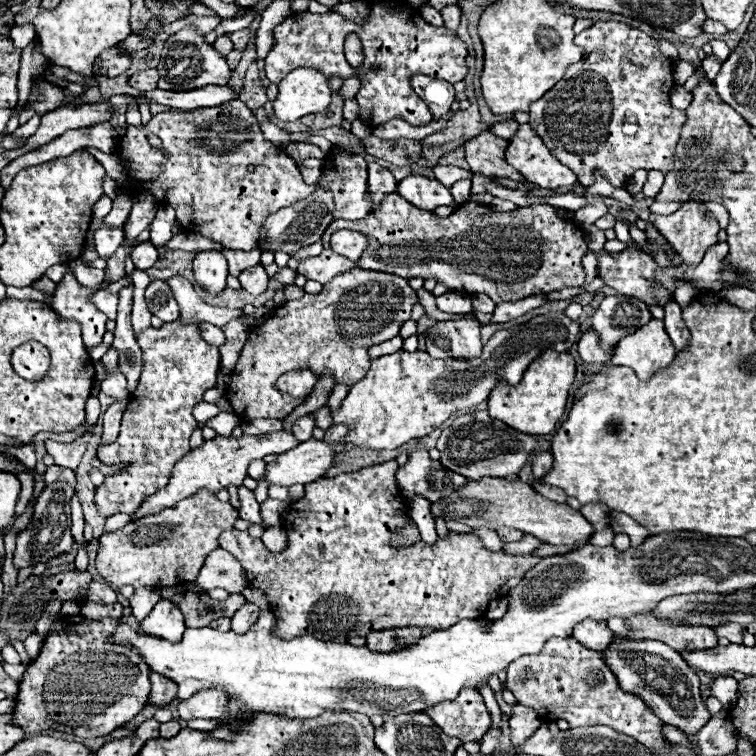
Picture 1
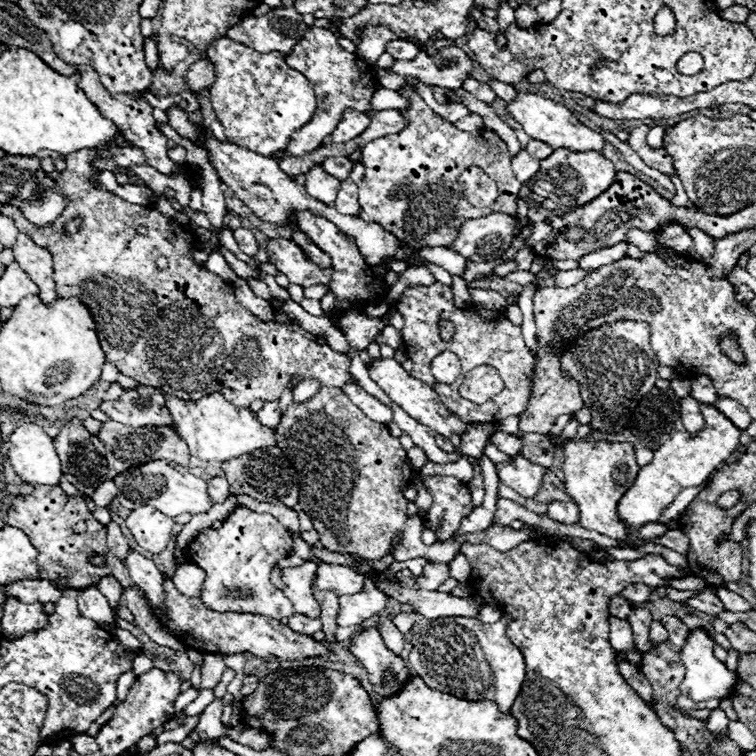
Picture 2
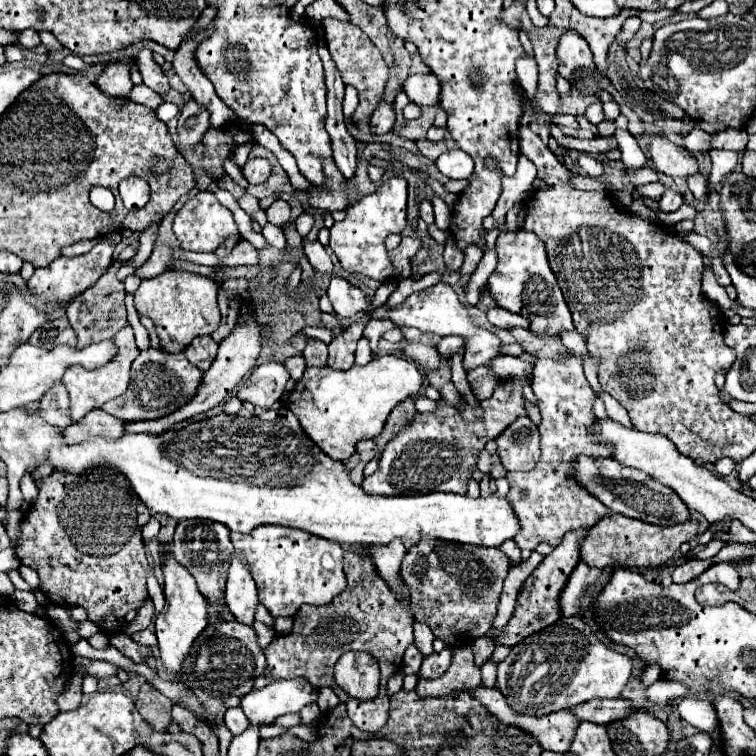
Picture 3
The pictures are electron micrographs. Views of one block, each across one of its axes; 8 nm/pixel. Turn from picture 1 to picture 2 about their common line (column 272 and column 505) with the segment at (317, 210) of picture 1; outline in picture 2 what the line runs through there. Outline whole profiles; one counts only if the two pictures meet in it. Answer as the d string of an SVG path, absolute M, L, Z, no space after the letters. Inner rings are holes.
M492 212L478 220L466 220L452 250L474 262L496 260L516 240L516 220L518 216L504 212Z

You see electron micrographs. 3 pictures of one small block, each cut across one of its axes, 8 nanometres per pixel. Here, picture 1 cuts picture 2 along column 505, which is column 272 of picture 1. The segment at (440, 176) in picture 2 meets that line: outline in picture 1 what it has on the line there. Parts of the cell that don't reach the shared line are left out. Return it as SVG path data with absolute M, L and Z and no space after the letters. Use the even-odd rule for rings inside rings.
M232 100L214 108L196 108L190 112L166 110L152 116L148 124L126 126L122 130L118 154L122 162L122 174L126 180L120 184L126 192L148 192L154 196L156 204L172 206L176 210L176 220L188 234L202 234L228 250L254 250L256 234L264 218L284 206L292 206L310 194L314 194L316 184L306 184L296 162L284 152L284 148L268 142L258 126L256 116L242 100ZM148 134L156 134L162 140L162 148L152 148L148 144ZM254 164L256 170L248 172L246 166Z

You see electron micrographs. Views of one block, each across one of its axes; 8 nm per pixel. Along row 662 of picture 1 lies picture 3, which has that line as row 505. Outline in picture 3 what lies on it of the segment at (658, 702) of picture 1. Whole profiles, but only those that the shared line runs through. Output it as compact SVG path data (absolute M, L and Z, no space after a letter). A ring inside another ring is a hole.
M580 456L574 466L574 478L588 490L592 492L600 502L610 506L614 512L624 514L628 518L644 520L662 528L686 522L690 518L688 506L682 502L682 498L668 486L656 482L650 474L644 474L642 470L622 466L620 462L612 458L588 458Z

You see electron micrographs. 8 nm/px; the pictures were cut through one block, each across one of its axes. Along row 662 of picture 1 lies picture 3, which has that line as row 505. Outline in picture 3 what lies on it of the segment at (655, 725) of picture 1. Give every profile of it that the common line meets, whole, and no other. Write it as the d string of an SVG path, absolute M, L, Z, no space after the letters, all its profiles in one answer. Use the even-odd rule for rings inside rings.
M568 354L564 362L536 360L532 390L540 400L538 408L542 412L542 424L538 426L542 438L542 458L530 472L508 472L508 502L520 522L520 532L514 540L522 550L534 550L540 542L558 546L566 532L590 528L602 518L614 514L608 506L596 500L596 496L584 490L576 478L572 478L572 468L580 454L592 458L612 458L612 446L602 444L592 436L592 428L596 426L596 416L592 412L596 394L584 376L582 360L574 354ZM522 490L526 490L528 496L522 496Z

